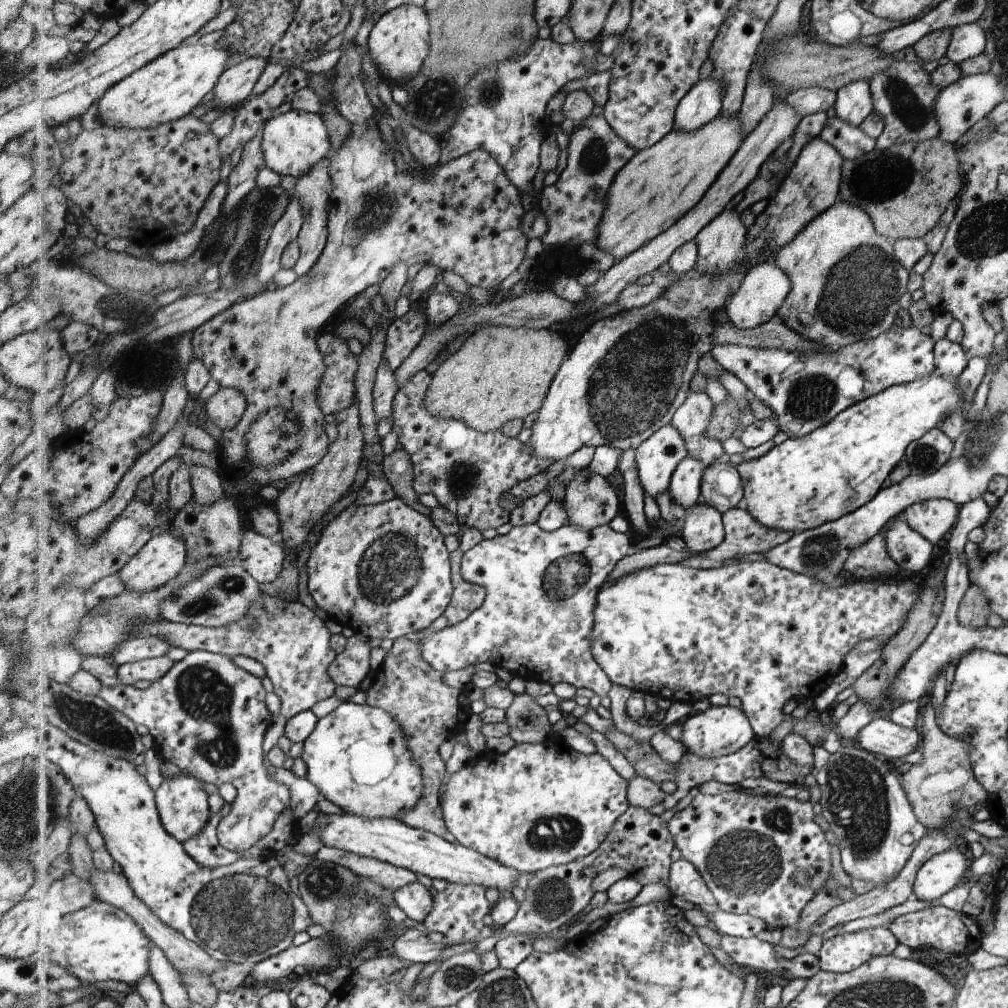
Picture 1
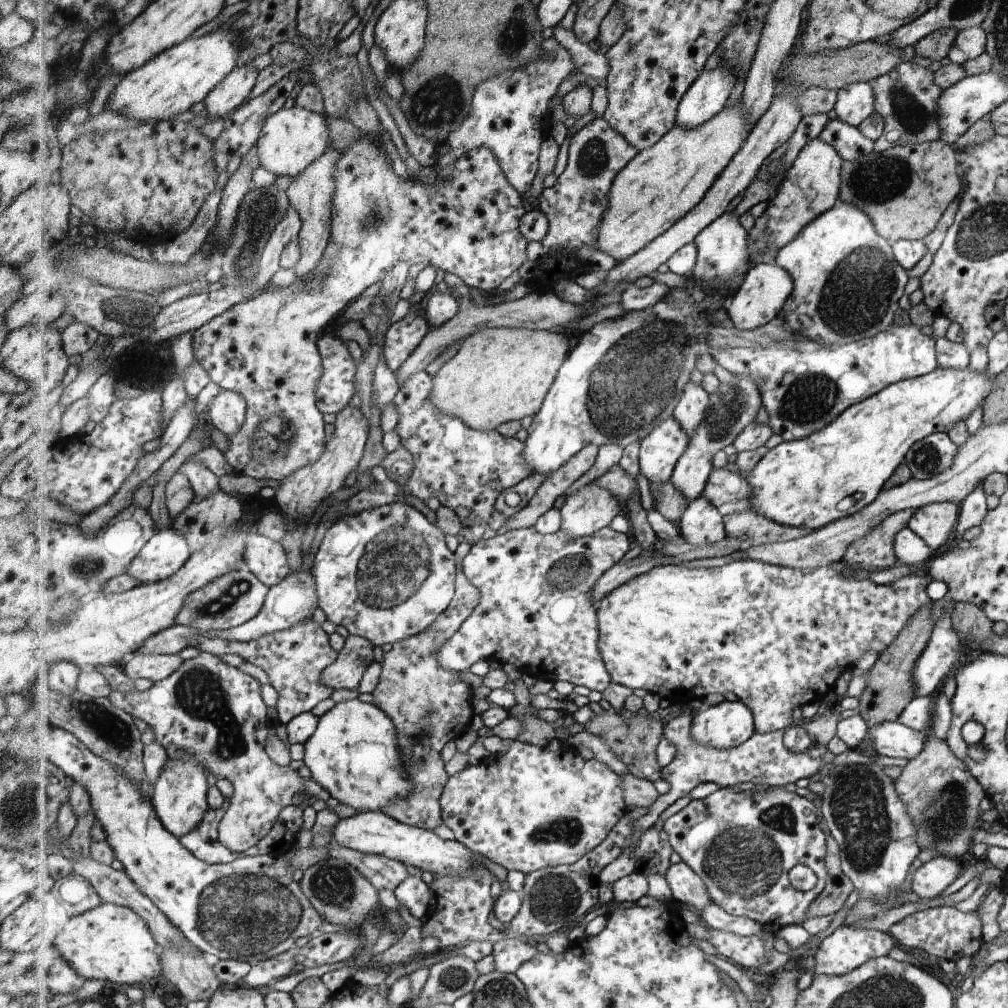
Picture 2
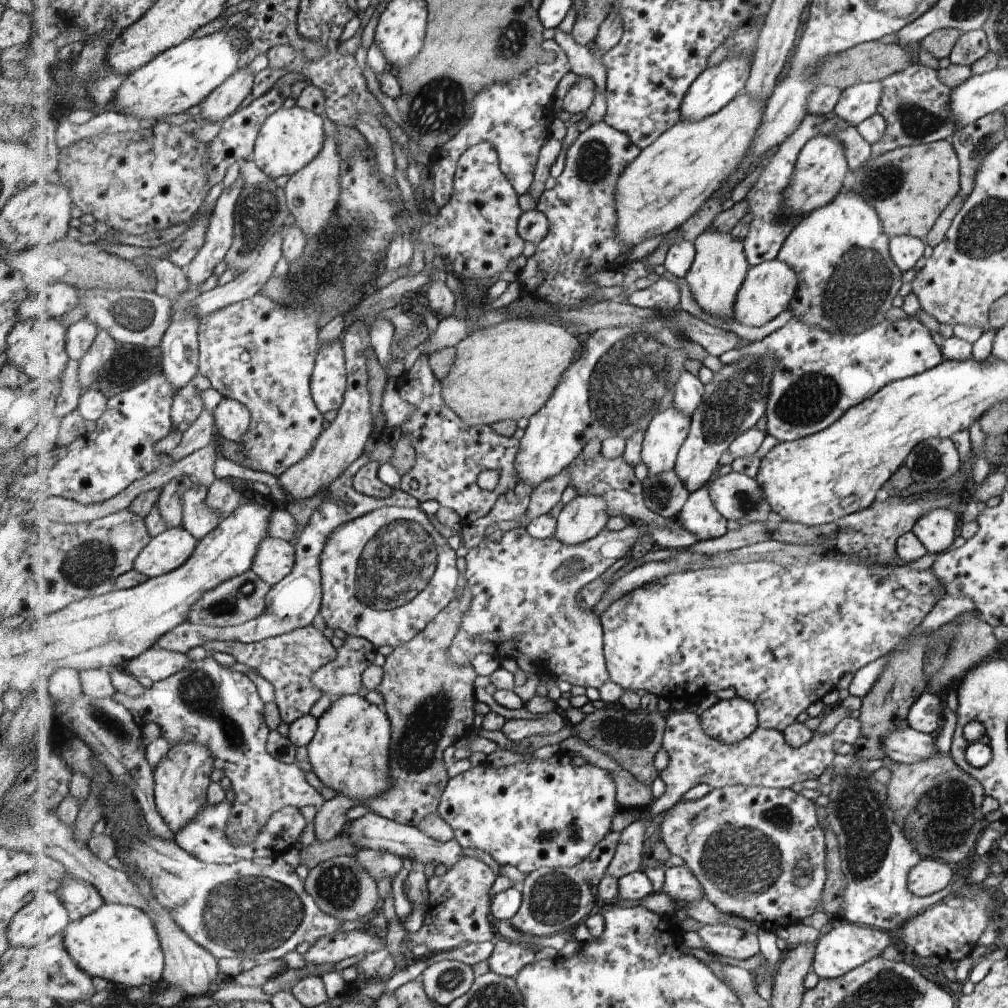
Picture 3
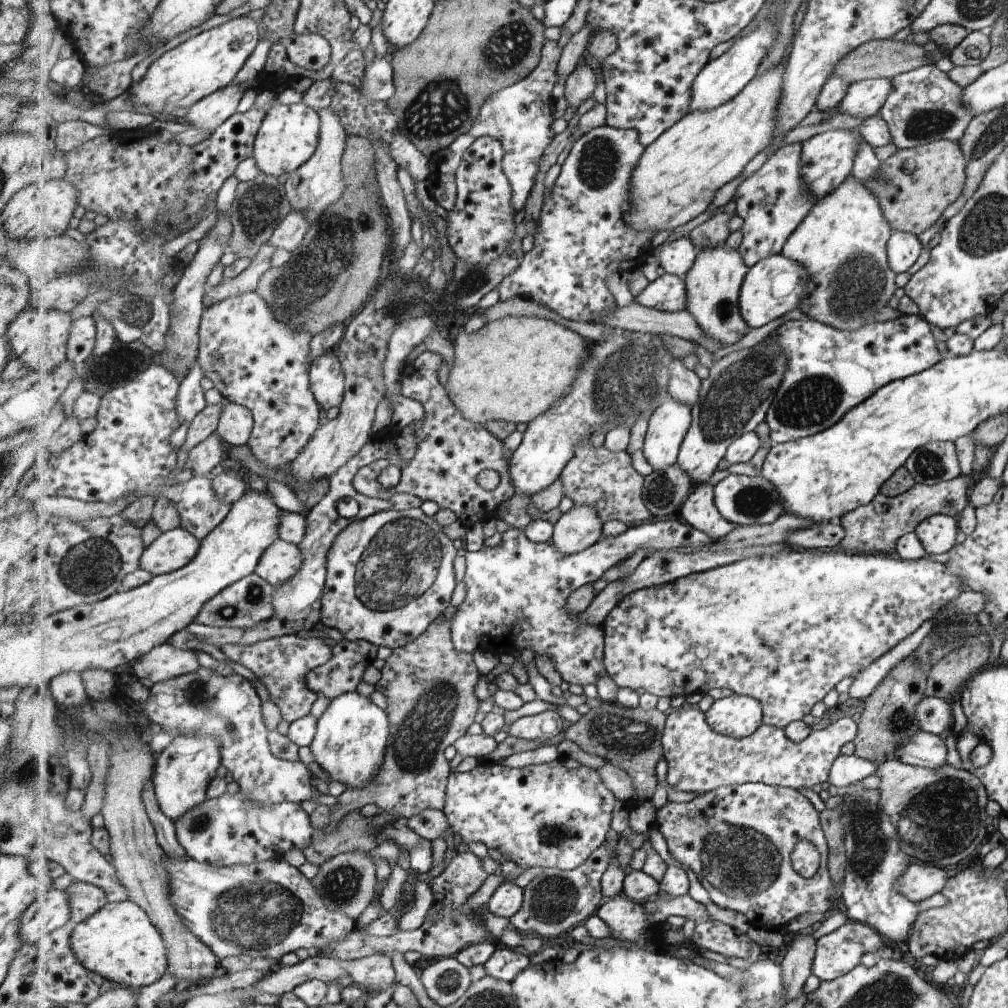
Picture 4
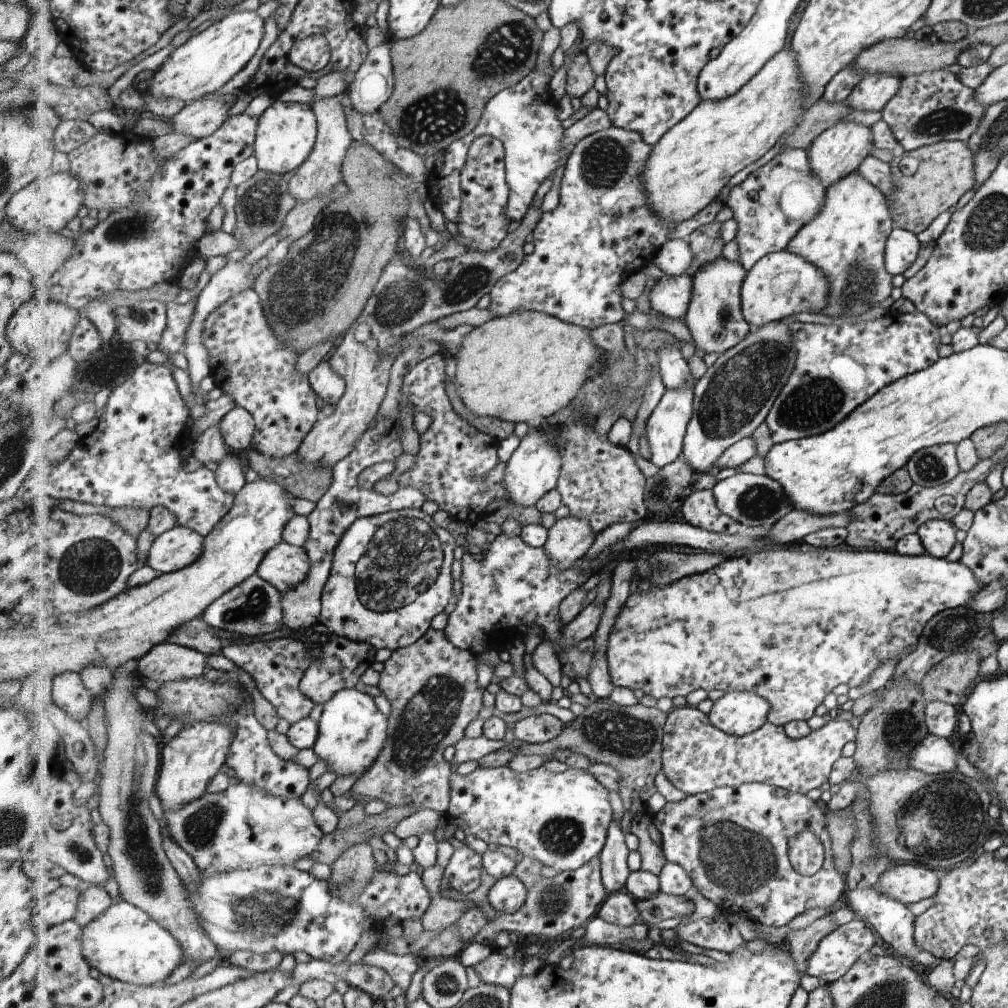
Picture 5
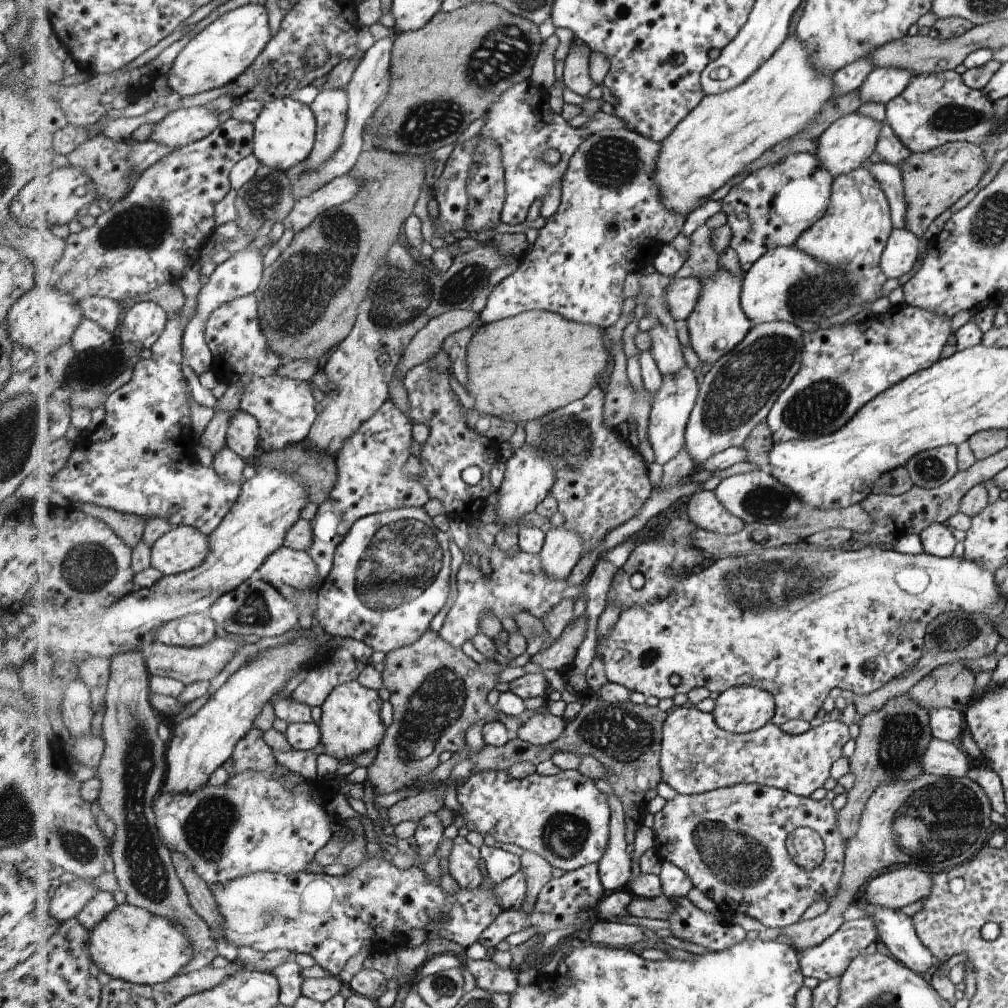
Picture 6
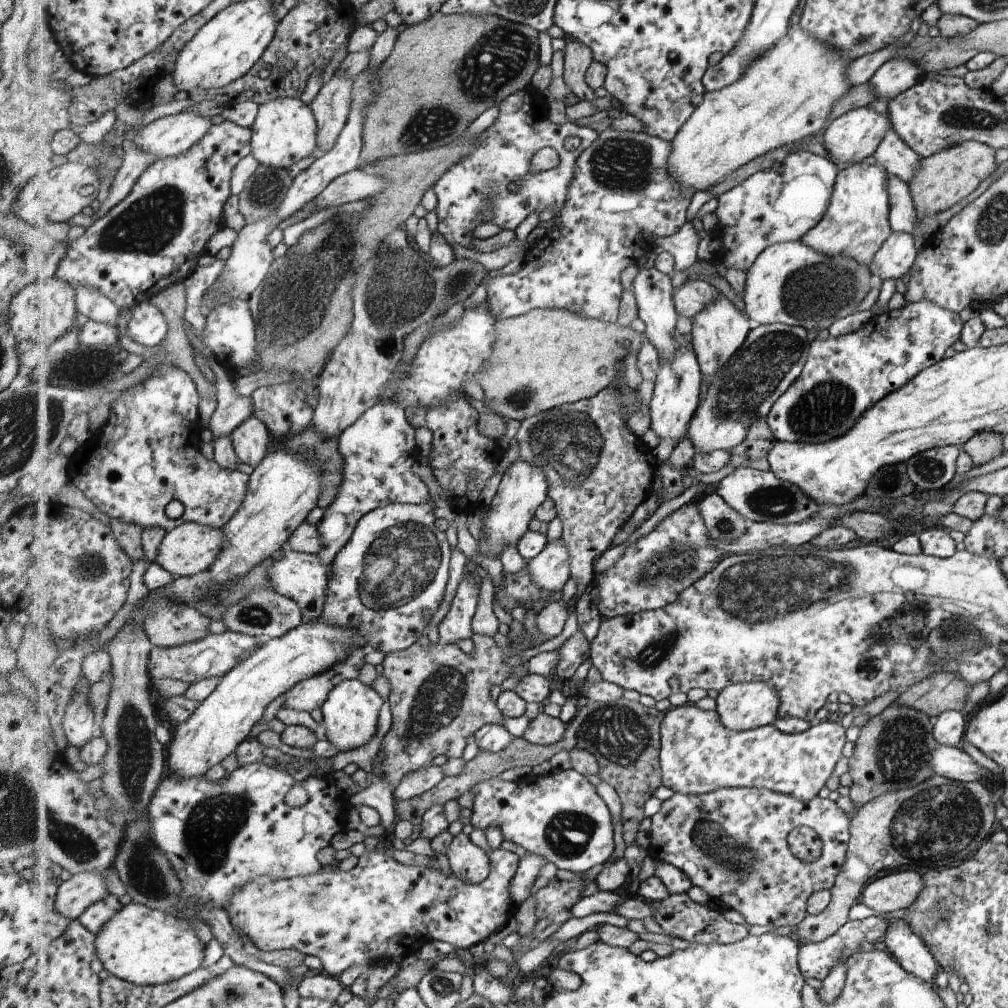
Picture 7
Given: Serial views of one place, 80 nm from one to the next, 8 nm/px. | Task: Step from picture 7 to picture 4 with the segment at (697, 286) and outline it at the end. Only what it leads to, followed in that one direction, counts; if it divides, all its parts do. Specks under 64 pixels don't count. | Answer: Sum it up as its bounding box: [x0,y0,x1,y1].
[634,272,688,312]

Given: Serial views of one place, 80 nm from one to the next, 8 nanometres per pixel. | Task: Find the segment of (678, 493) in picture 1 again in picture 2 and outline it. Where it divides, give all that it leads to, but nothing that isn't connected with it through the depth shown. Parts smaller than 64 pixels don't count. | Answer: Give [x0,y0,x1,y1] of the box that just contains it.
[672,375,762,503]

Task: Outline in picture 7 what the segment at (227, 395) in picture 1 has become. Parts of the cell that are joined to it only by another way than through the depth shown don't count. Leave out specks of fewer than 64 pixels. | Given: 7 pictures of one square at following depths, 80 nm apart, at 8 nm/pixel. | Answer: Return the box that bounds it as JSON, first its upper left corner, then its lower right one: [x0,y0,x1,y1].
[230,415,273,468]

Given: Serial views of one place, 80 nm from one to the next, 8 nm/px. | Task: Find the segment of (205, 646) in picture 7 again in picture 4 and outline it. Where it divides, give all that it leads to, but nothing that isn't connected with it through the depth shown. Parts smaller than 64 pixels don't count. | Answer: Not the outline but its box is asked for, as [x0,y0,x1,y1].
[131,642,200,683]

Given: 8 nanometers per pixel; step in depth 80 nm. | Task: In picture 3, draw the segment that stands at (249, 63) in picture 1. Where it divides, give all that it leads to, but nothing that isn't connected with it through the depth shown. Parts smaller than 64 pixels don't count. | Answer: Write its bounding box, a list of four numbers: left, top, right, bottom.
[199,69,256,123]

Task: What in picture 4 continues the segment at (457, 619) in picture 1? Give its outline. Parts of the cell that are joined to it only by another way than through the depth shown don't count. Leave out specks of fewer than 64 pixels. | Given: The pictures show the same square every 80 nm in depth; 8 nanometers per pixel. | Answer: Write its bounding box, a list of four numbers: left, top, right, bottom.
[321,606,481,833]

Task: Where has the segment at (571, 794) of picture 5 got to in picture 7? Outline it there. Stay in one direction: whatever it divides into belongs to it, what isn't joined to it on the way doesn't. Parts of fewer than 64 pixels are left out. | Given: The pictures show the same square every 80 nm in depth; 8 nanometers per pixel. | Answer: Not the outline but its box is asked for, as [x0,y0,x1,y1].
[468,768,615,872]

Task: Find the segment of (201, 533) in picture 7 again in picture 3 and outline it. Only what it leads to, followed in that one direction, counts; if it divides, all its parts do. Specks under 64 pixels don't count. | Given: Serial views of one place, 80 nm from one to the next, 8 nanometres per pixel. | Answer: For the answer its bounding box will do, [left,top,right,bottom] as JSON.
[134,527,198,578]

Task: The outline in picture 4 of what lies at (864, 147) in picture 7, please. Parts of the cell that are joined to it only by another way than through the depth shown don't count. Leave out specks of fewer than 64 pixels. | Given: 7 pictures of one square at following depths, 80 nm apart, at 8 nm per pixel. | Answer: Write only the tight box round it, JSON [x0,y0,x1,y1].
[801,128,865,203]

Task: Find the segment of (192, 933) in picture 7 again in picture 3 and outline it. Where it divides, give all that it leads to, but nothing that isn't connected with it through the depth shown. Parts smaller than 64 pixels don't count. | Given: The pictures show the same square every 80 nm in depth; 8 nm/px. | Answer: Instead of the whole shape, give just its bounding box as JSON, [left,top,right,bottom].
[63,903,164,989]

